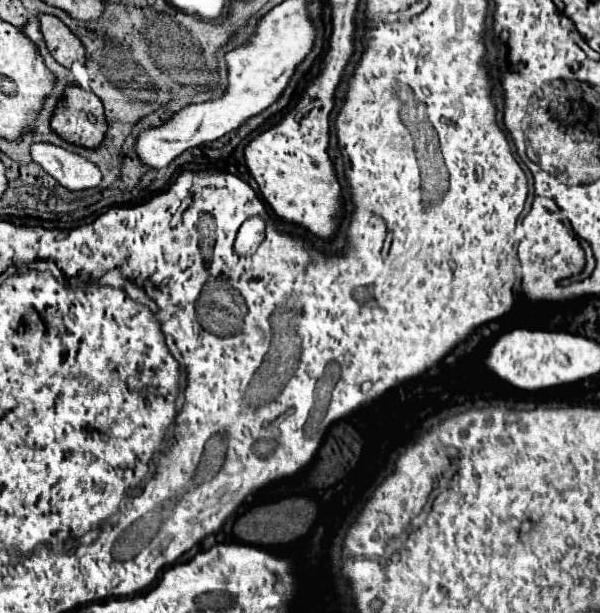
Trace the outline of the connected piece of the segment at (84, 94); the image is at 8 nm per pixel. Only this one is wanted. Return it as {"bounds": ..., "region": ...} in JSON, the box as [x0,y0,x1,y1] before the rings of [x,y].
{"bounds":[52,87,106,149],"region":[[[68,87],[66,97],[58,103],[54,115],[52,115],[52,129],[68,143],[86,147],[86,149],[96,149],[102,143],[102,137],[106,135],[106,119],[104,119],[104,107],[102,101],[92,93],[82,87]]]}

